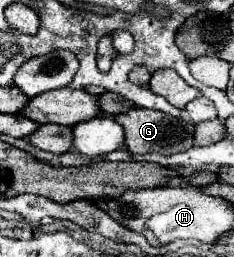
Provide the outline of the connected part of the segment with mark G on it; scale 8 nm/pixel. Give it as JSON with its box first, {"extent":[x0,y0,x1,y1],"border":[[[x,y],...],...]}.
{"extent":[114,107,194,155],"border":[[[132,107],[124,113],[114,115],[116,123],[124,127],[124,143],[130,153],[160,153],[160,155],[172,155],[186,151],[194,145],[194,123],[186,119],[176,119],[168,113],[162,111],[152,111],[152,109],[140,109]]]}

